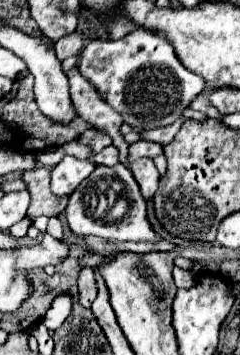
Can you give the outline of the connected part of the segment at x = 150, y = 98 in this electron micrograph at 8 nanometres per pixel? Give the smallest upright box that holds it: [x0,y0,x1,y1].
[78,29,204,129]

